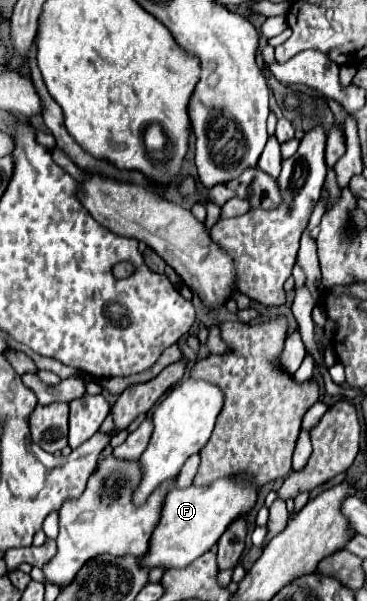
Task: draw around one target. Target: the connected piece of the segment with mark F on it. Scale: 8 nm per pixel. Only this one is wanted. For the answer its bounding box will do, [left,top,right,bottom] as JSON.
[138,478,258,568]

